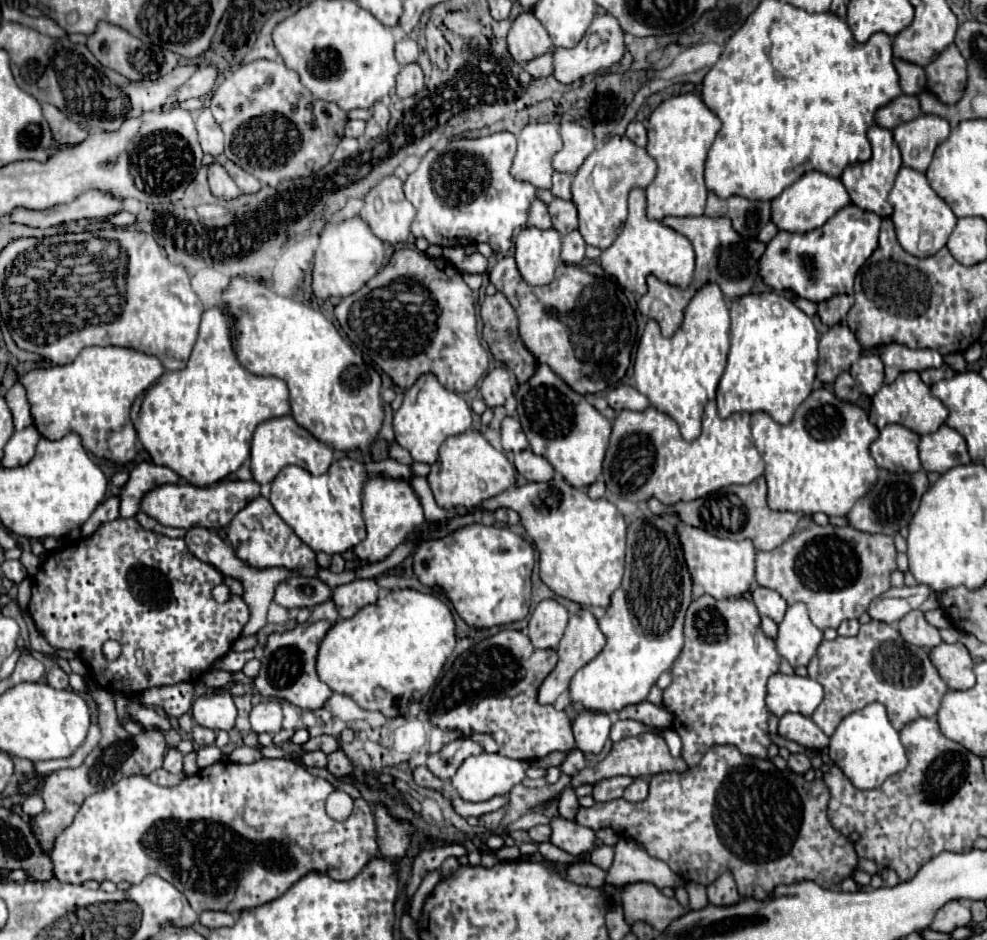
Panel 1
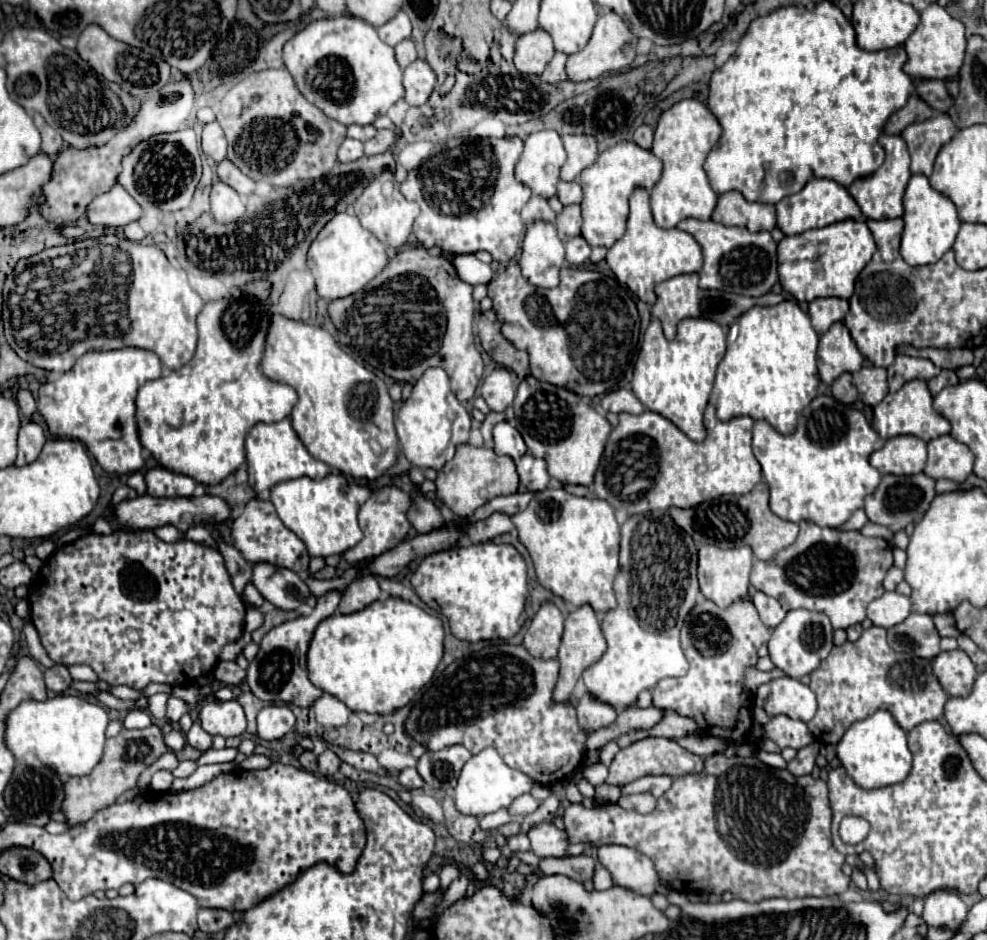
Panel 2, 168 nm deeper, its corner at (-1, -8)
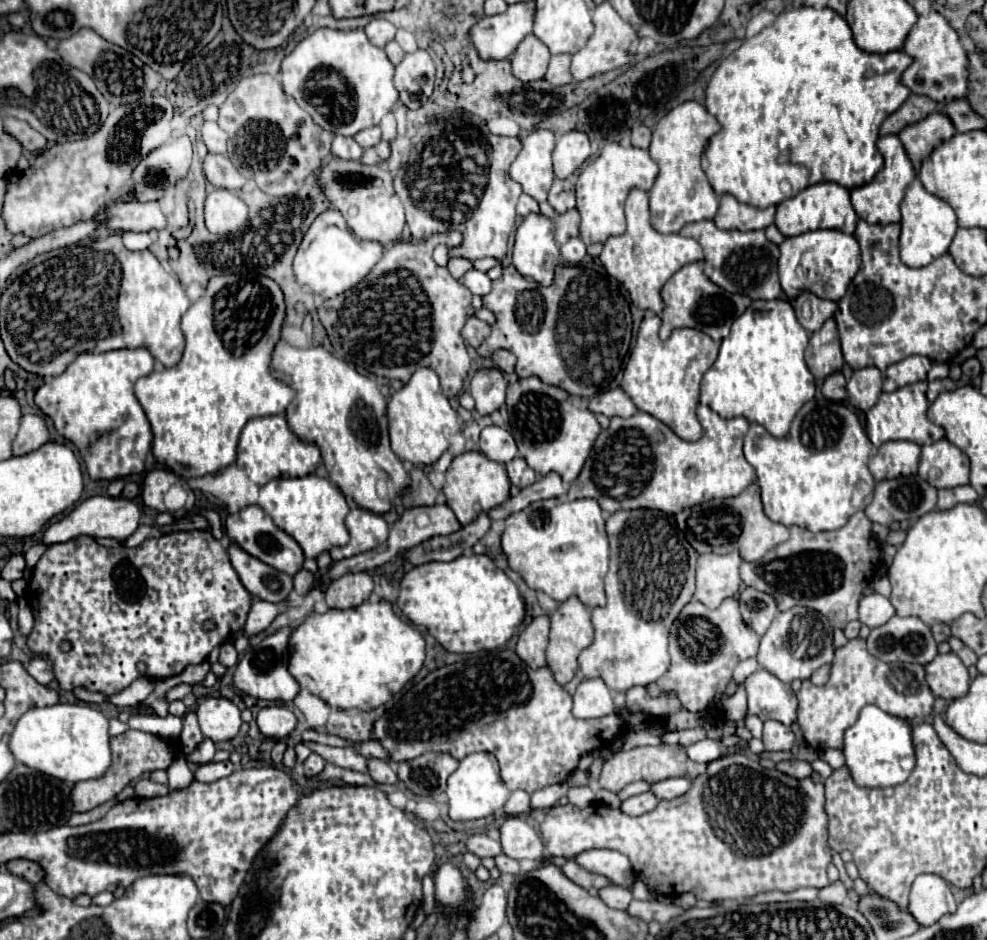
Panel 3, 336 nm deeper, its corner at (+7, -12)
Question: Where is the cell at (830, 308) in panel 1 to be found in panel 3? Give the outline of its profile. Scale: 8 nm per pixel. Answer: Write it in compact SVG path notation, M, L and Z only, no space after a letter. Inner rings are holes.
M805 291L805 293L801 293L799 297L793 299L793 309L795 309L795 315L797 315L799 323L809 333L813 333L813 331L819 331L819 327L829 317L833 317L833 313L837 309L837 303L827 301L827 299L819 299L817 295Z

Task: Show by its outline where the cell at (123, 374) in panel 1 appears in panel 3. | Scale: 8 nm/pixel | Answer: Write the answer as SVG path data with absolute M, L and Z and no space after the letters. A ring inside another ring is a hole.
M143 347L107 353L81 353L65 369L65 373L37 389L37 407L51 417L59 435L79 449L93 481L113 481L143 473L153 433L145 411L133 393L133 385L139 377L149 375L151 371L153 357Z

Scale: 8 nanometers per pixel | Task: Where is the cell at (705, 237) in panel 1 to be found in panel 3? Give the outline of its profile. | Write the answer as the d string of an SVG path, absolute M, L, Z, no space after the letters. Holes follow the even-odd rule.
M713 221L689 223L681 235L693 237L705 251L705 275L729 293L741 293L751 299L777 299L783 289L777 277L779 247L765 237L765 231L723 231Z

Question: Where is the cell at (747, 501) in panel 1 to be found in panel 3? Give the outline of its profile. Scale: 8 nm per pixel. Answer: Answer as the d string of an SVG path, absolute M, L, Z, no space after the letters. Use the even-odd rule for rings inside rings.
M757 483L749 485L737 497L713 499L703 505L683 509L675 515L675 521L679 523L679 529L685 533L687 541L691 543L691 547L695 547L695 551L709 551L709 545L713 553L729 553L737 549L743 561L757 561L771 547L777 547L789 539L789 527L775 523L765 515L761 505L761 489Z

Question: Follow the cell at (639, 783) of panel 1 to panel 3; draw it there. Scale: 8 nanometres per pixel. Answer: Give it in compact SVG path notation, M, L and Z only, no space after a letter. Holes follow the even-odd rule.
M649 791L649 793L641 793L641 795L635 795L635 797L629 797L621 803L621 807L657 807L659 799Z

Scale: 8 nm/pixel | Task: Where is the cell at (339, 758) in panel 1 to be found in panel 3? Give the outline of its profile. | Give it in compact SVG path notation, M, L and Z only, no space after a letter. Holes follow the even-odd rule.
M311 753L303 765L305 765L305 777L319 775L323 771L323 767L325 767L323 759L319 759L319 755L315 755L315 753Z

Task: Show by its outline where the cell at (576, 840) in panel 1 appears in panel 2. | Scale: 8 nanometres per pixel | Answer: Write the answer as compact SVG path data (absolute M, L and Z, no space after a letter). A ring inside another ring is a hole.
M541 823L527 833L531 839L531 851L537 857L567 857L569 837L563 829L557 829L553 823Z

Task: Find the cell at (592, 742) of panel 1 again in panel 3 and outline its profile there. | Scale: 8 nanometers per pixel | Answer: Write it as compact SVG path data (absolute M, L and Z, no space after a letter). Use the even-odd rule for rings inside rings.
M583 679L573 695L573 715L577 719L595 719L611 715L615 709L613 693L607 689L603 679Z

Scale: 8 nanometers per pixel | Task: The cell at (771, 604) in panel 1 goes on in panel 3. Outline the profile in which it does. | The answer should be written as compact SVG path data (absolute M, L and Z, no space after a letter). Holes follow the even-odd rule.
M745 587L741 591L739 605L741 605L741 615L743 615L745 623L757 635L763 635L769 629L775 615L779 613L775 599L767 593L761 593L761 591L753 589L753 587Z

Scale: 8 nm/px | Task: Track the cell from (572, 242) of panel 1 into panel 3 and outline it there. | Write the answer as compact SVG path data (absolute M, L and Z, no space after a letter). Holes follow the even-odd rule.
M573 237L565 245L561 245L561 255L565 263L577 265L585 257L585 243L579 237Z

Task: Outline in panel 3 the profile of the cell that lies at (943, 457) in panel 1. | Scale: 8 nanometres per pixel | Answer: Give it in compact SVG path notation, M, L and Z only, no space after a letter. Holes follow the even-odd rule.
M939 439L923 447L919 475L937 489L951 489L969 483L969 457L949 443Z

